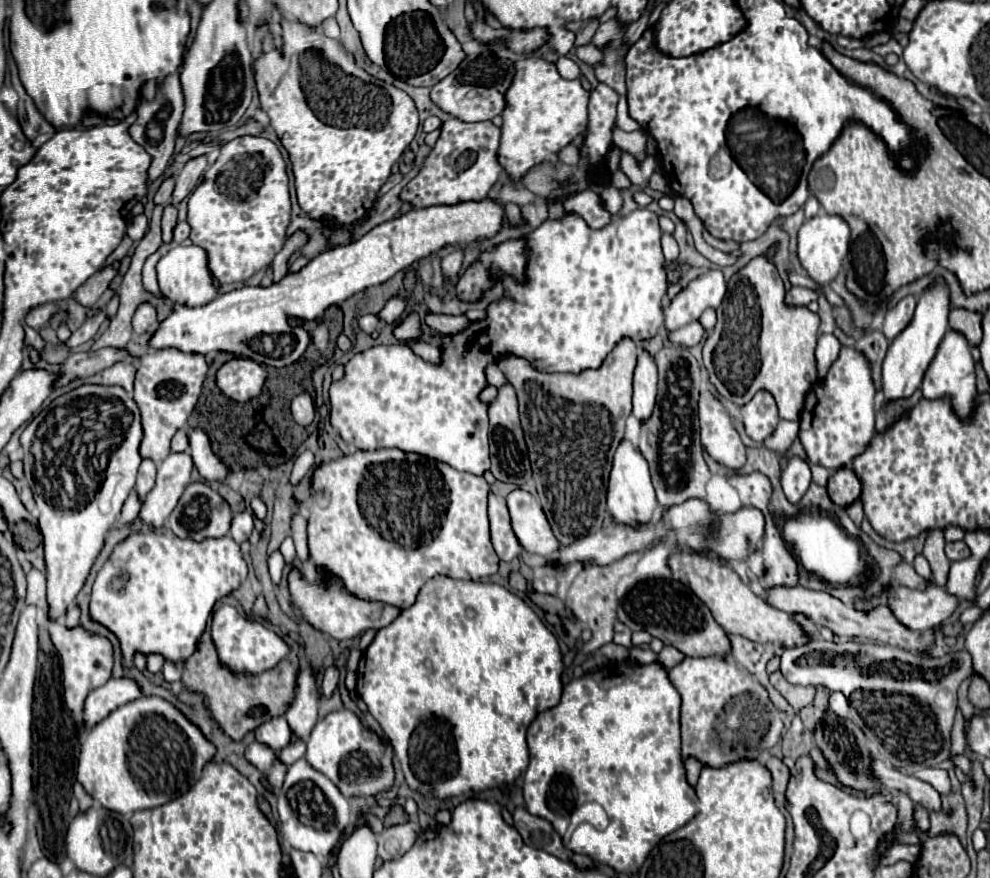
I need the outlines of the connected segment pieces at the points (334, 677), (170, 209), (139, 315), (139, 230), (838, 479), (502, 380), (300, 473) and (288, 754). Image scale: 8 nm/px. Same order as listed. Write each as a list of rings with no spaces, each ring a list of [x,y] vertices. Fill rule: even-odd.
[[[335,666],[327,668],[327,670],[325,670],[325,676],[323,676],[323,682],[321,682],[321,692],[323,692],[325,698],[329,698],[329,696],[335,692],[337,682],[339,682],[339,672],[337,672],[337,668],[335,668]]]
[[[167,204],[165,212],[163,212],[163,242],[165,244],[171,244],[171,240],[173,240],[175,224],[177,224],[177,208]]]
[[[149,302],[139,304],[139,308],[135,310],[135,316],[133,316],[133,328],[135,328],[135,332],[141,334],[141,332],[149,330],[149,326],[155,324],[155,322],[157,322],[157,310]]]
[[[144,214],[132,217],[126,229],[126,234],[133,240],[138,241],[143,238],[148,229],[149,220]]]
[[[841,468],[829,478],[827,490],[835,504],[847,508],[861,496],[861,480],[851,468]]]
[[[497,364],[487,366],[487,382],[489,382],[491,386],[495,386],[495,388],[501,388],[501,386],[507,384],[507,378],[505,378],[505,374],[499,370]]]
[[[306,450],[298,455],[291,471],[290,482],[296,485],[310,471],[313,465],[314,455],[311,451]]]
[[[295,738],[289,746],[285,746],[283,750],[281,750],[281,754],[279,754],[279,758],[281,758],[281,762],[285,762],[285,764],[293,764],[293,762],[297,762],[299,758],[303,758],[305,756],[305,740],[301,740],[301,738]]]

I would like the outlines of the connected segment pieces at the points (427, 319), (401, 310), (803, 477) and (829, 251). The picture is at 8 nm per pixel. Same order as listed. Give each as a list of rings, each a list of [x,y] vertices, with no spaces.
[[[427,312],[423,316],[423,322],[443,334],[457,334],[469,324],[465,316],[447,316],[447,314],[435,314],[435,312]]]
[[[391,298],[385,306],[383,306],[383,310],[379,312],[379,318],[387,324],[387,326],[397,326],[399,324],[399,320],[403,318],[403,314],[405,314],[405,300],[403,298]]]
[[[799,456],[789,458],[789,464],[785,464],[781,472],[781,486],[787,500],[797,504],[801,496],[805,494],[805,490],[809,488],[809,484],[811,484],[811,470],[809,470],[807,460]]]
[[[821,212],[803,222],[797,234],[797,246],[799,246],[797,250],[799,262],[807,270],[807,274],[819,284],[829,284],[841,270],[843,258],[849,252],[849,226],[841,216],[831,216]]]

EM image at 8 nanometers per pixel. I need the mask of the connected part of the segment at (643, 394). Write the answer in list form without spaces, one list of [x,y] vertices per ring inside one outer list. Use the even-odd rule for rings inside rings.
[[[641,350],[635,378],[633,378],[633,416],[639,422],[647,422],[655,408],[655,396],[657,396],[657,366],[653,358]]]

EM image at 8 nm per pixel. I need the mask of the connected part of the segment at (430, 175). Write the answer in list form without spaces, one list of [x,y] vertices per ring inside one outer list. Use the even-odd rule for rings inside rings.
[[[449,118],[441,126],[441,136],[425,158],[421,172],[401,192],[403,202],[411,202],[415,208],[427,206],[455,206],[461,202],[479,202],[487,198],[487,192],[497,182],[503,168],[497,162],[499,128],[485,120],[467,124],[457,118]]]

